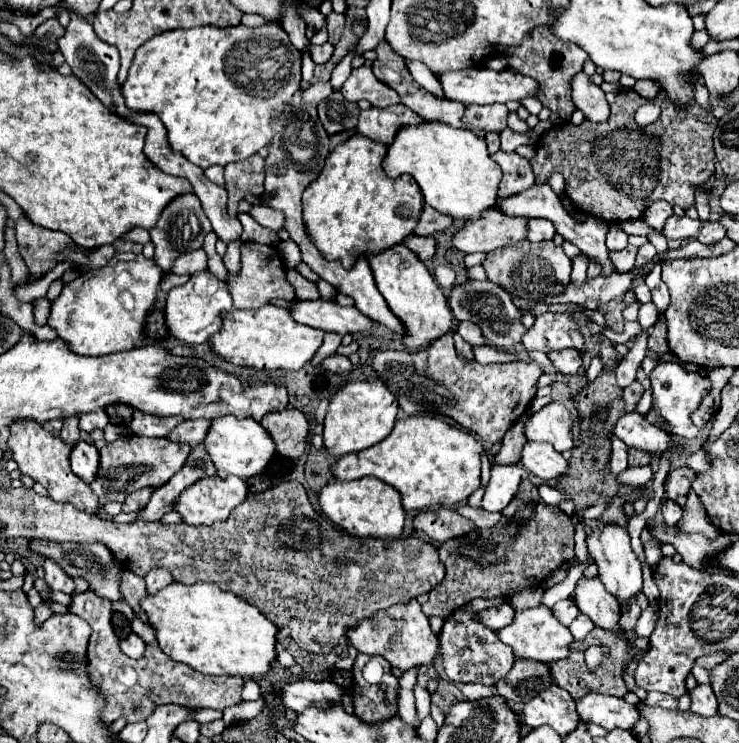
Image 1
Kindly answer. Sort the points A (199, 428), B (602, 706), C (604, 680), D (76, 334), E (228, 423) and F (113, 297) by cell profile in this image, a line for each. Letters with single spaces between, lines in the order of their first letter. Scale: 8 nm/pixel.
A
B
C
D F
E

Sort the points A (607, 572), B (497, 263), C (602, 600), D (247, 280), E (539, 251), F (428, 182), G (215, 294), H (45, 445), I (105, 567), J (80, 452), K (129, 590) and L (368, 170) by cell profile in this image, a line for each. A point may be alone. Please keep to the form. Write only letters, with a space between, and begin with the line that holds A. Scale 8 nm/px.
A
B E
C
D
F
G
H
I
J
K
L

